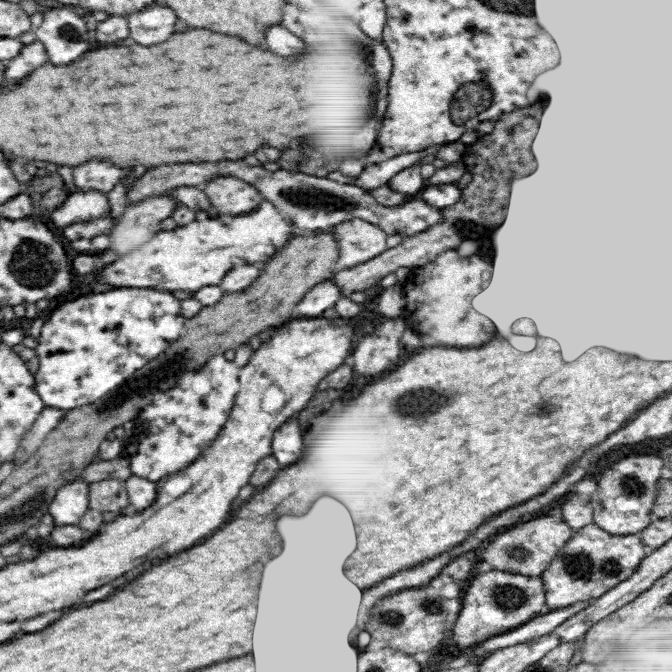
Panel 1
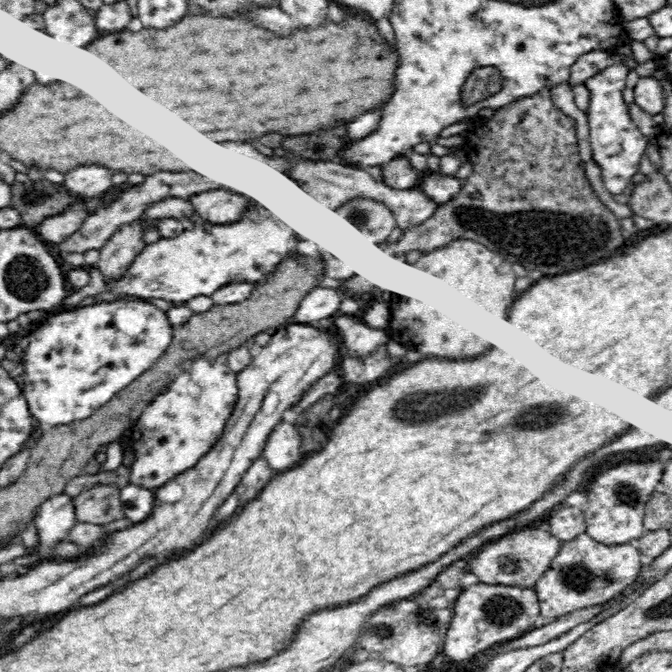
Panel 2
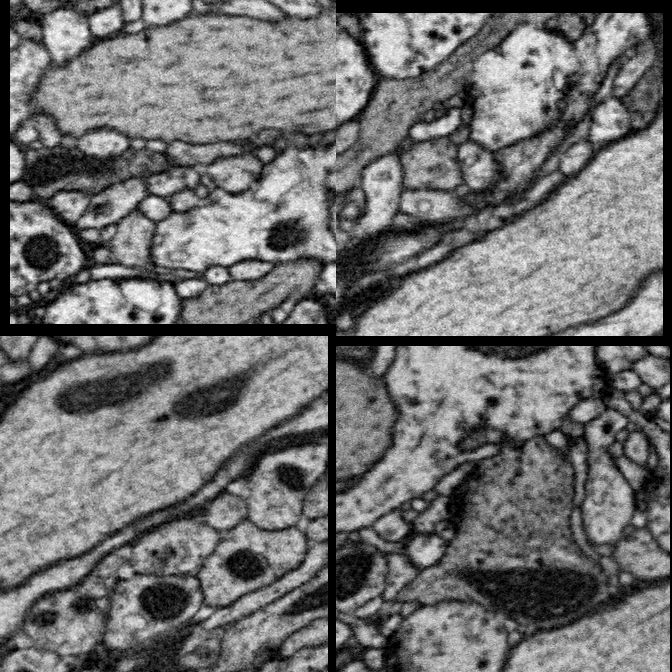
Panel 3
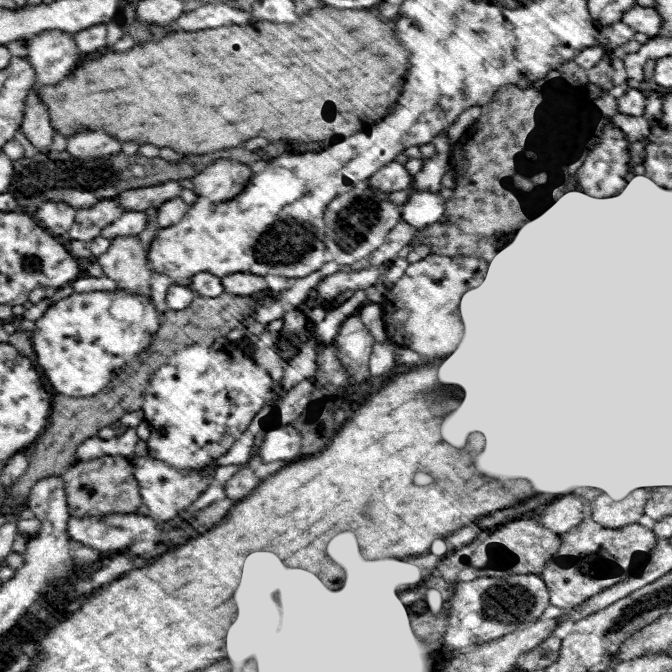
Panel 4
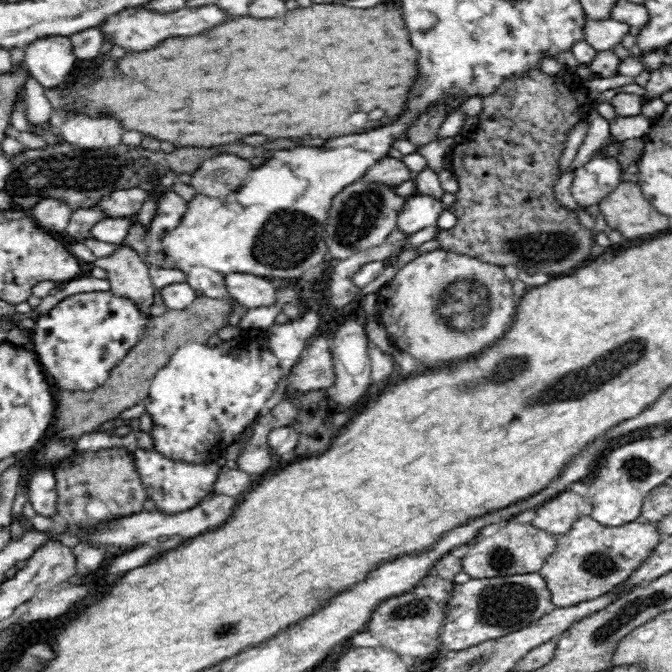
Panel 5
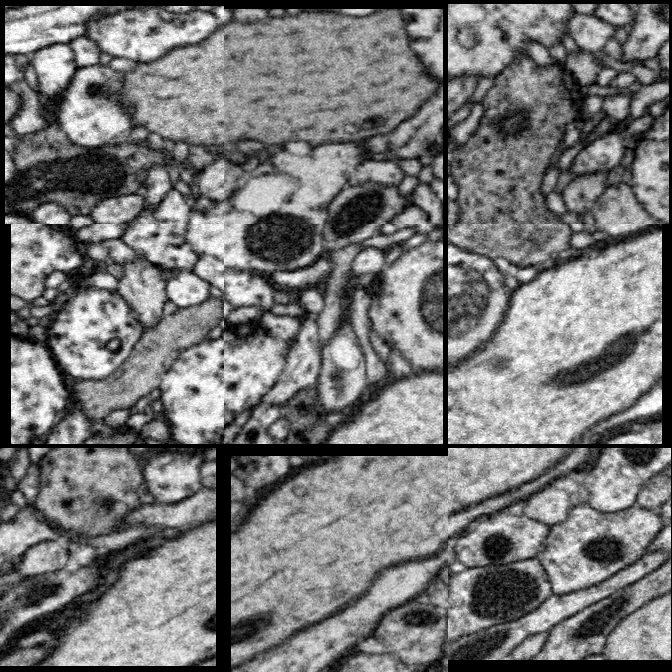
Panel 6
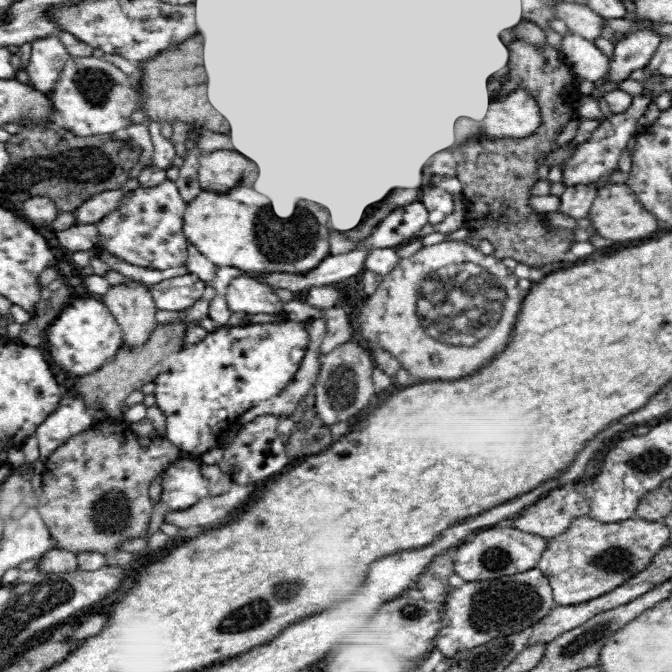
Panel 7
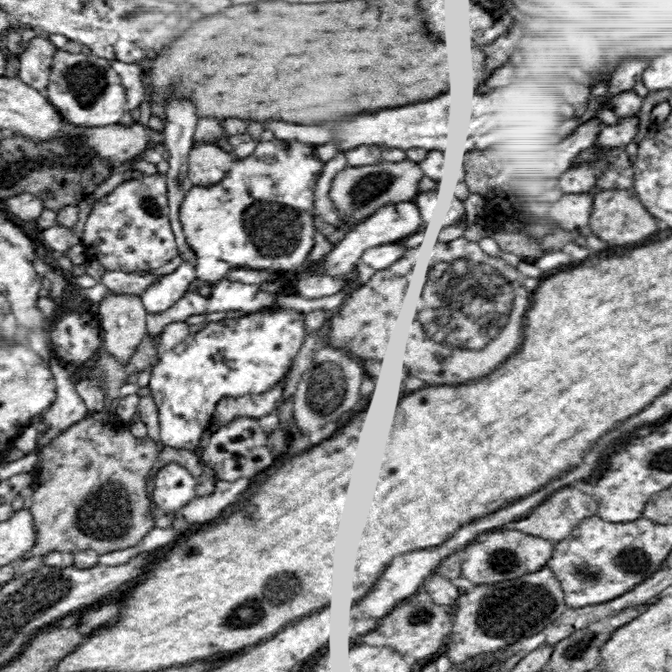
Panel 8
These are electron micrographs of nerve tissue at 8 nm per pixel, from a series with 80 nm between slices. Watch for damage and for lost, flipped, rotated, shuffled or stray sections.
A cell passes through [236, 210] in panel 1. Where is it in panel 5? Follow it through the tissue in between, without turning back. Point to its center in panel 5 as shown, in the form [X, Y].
[219, 176]

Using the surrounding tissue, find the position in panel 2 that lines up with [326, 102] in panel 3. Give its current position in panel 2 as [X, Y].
[324, 103]

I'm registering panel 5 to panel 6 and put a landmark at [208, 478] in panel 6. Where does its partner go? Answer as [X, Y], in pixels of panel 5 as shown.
[216, 484]

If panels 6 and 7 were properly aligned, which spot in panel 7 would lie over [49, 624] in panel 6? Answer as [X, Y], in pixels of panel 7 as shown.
[57, 630]

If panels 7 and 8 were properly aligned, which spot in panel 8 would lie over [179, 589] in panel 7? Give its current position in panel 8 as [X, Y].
[175, 588]

